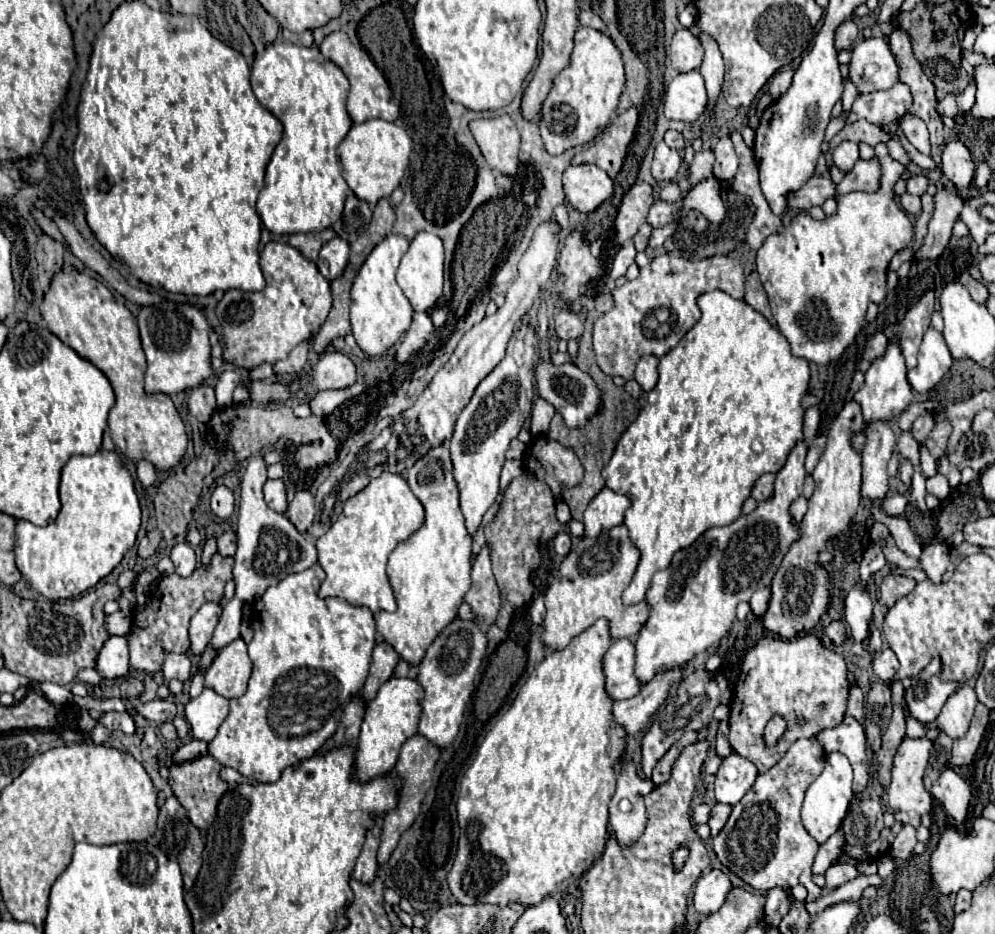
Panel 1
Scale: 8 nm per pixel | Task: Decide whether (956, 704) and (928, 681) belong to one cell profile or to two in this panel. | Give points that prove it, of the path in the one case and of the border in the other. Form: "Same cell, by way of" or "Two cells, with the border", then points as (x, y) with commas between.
Two cells, with the border (924, 724), (931, 723), (937, 719), (947, 699), (961, 685)

